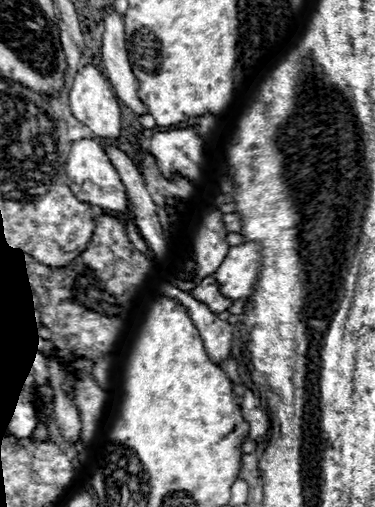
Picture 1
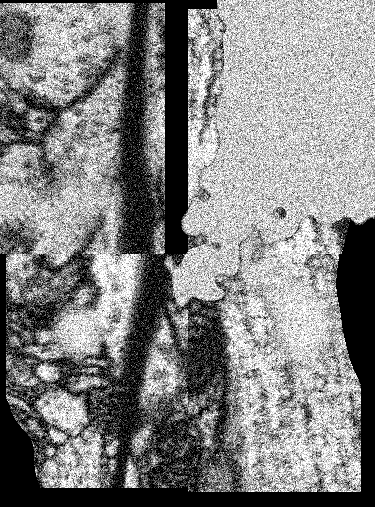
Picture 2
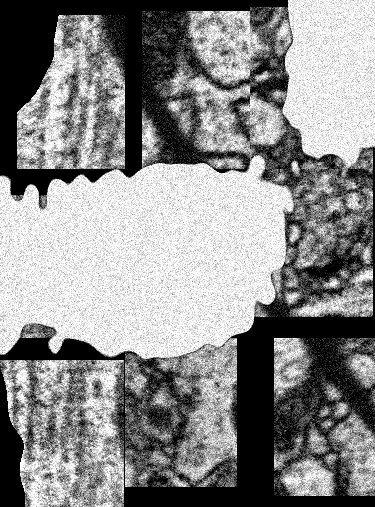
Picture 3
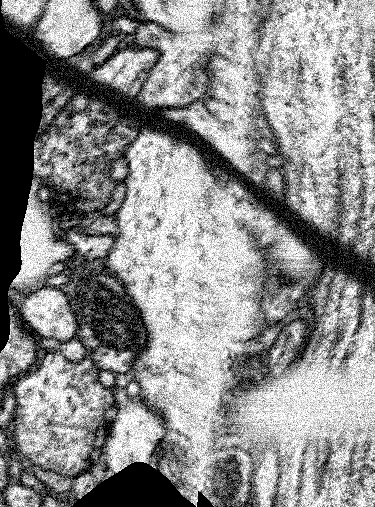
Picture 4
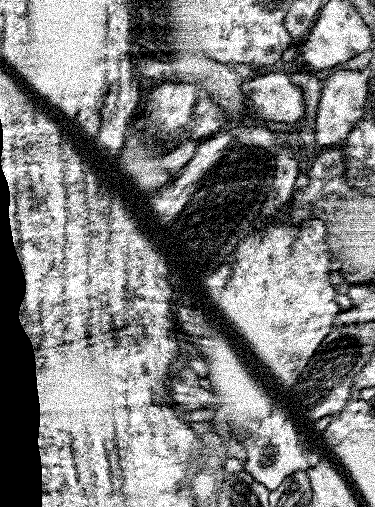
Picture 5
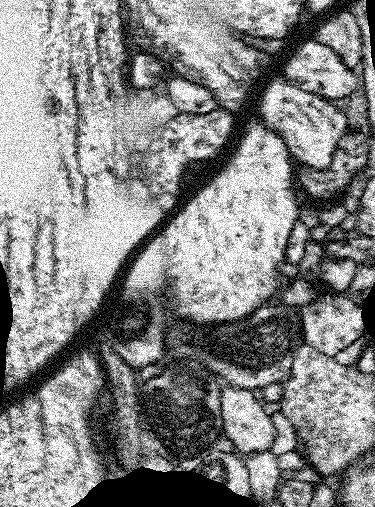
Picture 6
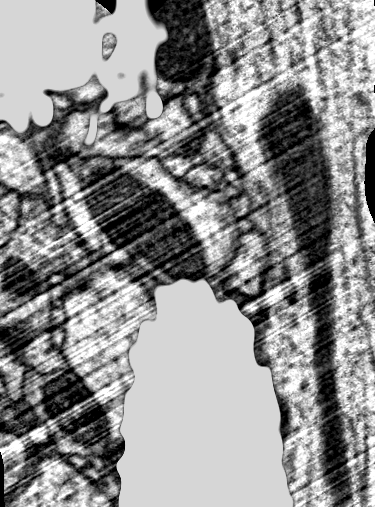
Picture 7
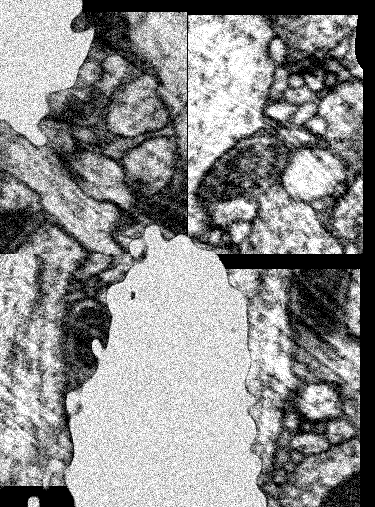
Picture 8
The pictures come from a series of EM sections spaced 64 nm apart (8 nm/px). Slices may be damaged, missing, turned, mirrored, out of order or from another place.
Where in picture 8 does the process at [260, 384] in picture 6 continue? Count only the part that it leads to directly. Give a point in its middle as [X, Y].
[231, 184]

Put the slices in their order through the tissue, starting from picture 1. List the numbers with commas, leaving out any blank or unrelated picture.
1, 7, 5, 3, 4, 8, 2, 6

